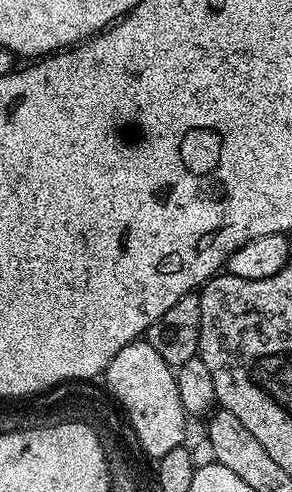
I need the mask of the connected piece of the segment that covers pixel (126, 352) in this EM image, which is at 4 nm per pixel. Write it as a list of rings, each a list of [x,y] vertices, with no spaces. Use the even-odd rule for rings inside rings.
[[[138,340],[127,344],[115,352],[115,360],[105,369],[103,382],[109,385],[108,393],[115,399],[116,405],[123,411],[127,422],[132,426],[142,449],[150,459],[161,458],[171,448],[182,445],[185,439],[185,421],[187,415],[179,400],[179,388],[174,367],[168,366],[151,348],[147,340]]]

